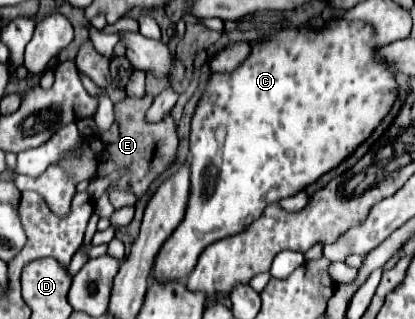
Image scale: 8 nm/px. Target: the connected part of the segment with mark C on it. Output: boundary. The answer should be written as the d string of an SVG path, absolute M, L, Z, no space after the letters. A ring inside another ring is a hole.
M333 20L321 32L309 32L309 30L283 30L283 32L277 32L271 42L263 42L263 44L253 46L249 58L239 68L235 68L231 74L213 74L211 76L209 86L205 88L203 98L197 104L197 110L195 110L195 116L193 116L193 122L191 122L191 154L193 154L193 160L191 160L191 182L193 182L193 188L191 188L187 212L185 212L183 222L167 238L167 242L161 246L161 250L159 250L157 258L155 258L153 278L157 282L165 284L165 282L173 282L173 280L185 278L195 268L201 250L205 250L211 242L221 240L225 236L231 236L235 232L243 232L263 212L263 208L267 204L277 202L283 196L293 196L301 188L305 188L311 182L315 182L321 174L325 174L327 170L337 166L341 160L345 160L377 128L379 120L387 114L387 110L391 108L391 104L395 100L395 78L393 78L393 70L391 68L385 68L381 62L373 60L373 54L375 54L373 30L367 24ZM229 162L245 162L245 164L241 164L229 176Z

